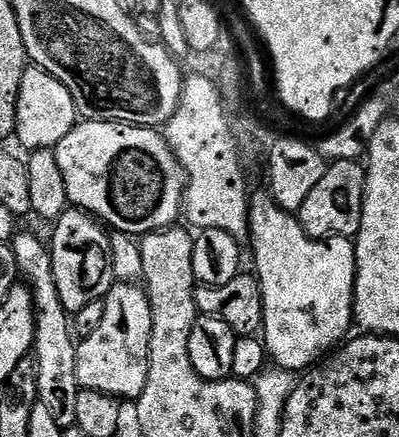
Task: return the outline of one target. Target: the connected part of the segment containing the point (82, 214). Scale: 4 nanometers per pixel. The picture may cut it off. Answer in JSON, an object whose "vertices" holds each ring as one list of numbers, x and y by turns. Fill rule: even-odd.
{"vertices":[[69,207,67,212,55,220,53,228,56,229,50,239,50,251,54,266,54,286,58,286,58,298,62,298,64,309,75,314,82,310,82,306,103,300,112,289,116,280,112,237,109,229,97,217,82,208]]}

